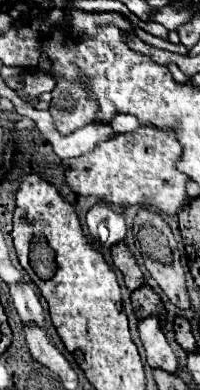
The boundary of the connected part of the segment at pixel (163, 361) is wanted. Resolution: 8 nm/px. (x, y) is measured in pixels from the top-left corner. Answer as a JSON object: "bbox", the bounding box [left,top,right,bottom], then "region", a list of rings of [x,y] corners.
{"bbox":[139,318,177,374],"region":[[[145,318],[139,322],[139,334],[141,342],[145,346],[147,364],[151,368],[159,368],[165,372],[175,374],[177,372],[177,358],[165,338],[165,334],[159,330],[157,318]]]}

